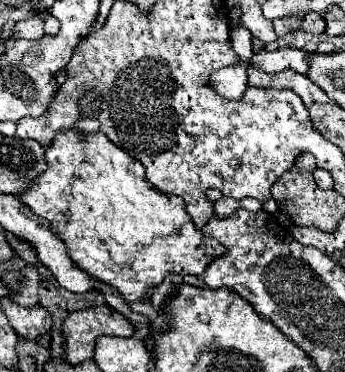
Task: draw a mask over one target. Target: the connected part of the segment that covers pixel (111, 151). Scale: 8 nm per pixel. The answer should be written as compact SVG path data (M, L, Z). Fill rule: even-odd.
M58 131L54 143L46 147L46 161L48 169L38 177L36 185L28 187L20 195L20 199L34 215L40 215L52 223L80 269L94 279L116 287L128 303L144 299L148 289L160 285L170 273L190 273L202 279L206 267L226 253L226 247L194 227L180 197L162 195L154 189L144 175L142 163L110 143L106 135L88 135L84 141L74 131Z

